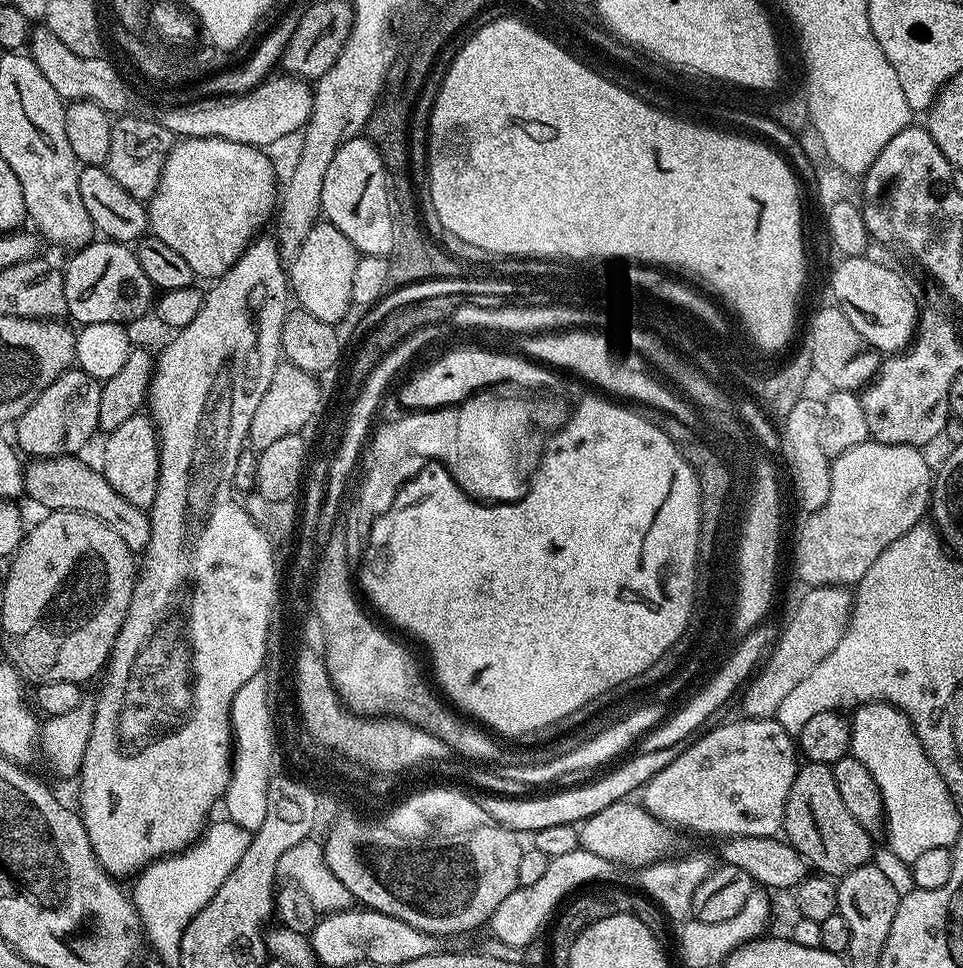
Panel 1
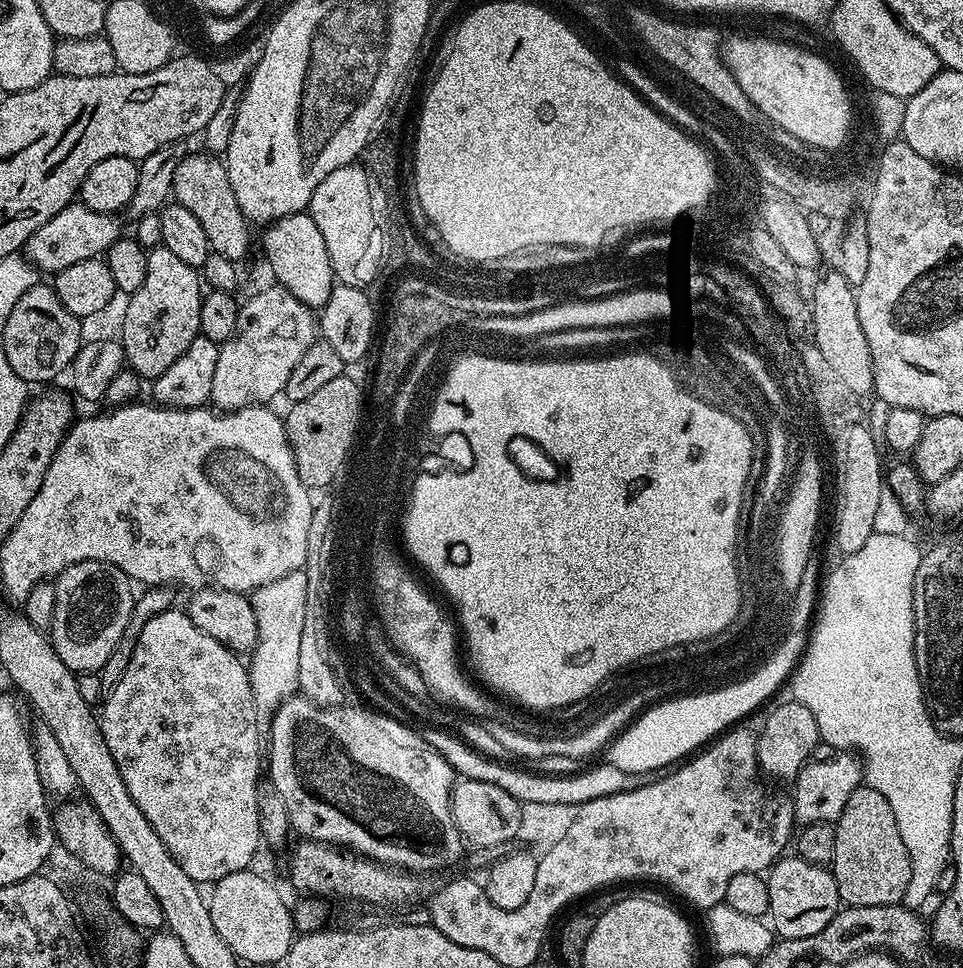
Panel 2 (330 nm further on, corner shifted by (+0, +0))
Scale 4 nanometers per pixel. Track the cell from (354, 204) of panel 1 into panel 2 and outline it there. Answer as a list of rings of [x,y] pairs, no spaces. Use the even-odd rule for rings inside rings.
[[[353,162],[342,166],[338,170],[334,170],[334,174],[326,174],[326,178],[322,178],[322,182],[318,182],[318,190],[314,190],[314,194],[310,198],[306,209],[308,215],[314,218],[314,222],[318,226],[318,230],[322,233],[322,239],[326,242],[326,250],[330,250],[330,262],[332,263],[332,274],[333,277],[339,283],[349,284],[355,288],[365,289],[368,284],[373,283],[378,279],[382,272],[381,258],[382,258],[382,235],[381,231],[378,230],[378,225],[375,222],[373,215],[373,207],[370,206],[370,175],[368,169],[361,166],[359,163]]]

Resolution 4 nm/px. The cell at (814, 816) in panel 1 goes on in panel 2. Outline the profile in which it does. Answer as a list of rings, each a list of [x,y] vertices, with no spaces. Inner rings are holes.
[[[861,786],[854,790],[854,794],[850,794],[842,814],[834,823],[836,837],[830,871],[838,882],[841,901],[848,906],[890,906],[901,903],[906,886],[910,886],[910,854],[906,854],[902,834],[898,834],[898,822],[894,822],[894,810],[890,810],[890,802],[886,802],[878,790]]]

